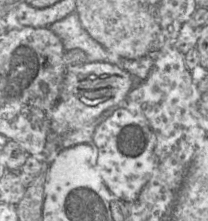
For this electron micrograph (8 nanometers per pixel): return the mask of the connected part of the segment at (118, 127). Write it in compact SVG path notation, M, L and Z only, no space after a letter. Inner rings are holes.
M126 108L117 109L112 115L97 125L90 143L97 151L95 164L97 178L104 184L109 196L133 203L144 188L154 168L155 134L147 121Z

